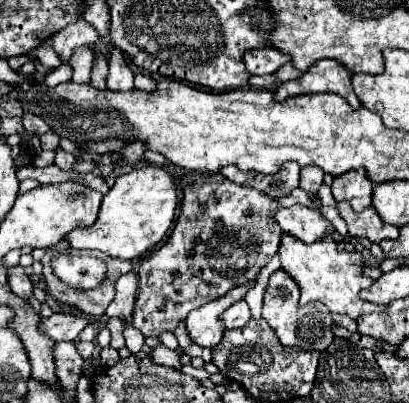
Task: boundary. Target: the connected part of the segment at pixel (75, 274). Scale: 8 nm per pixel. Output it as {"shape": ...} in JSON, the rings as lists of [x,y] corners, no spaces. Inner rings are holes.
{"shape":[[[61,254],[53,258],[53,272],[73,288],[91,290],[105,280],[105,262],[85,254]]]}

